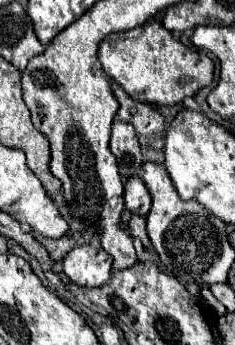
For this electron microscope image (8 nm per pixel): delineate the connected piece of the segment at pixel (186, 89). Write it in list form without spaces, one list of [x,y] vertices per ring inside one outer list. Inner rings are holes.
[[[148,20],[132,30],[108,34],[98,50],[98,60],[104,72],[118,82],[130,96],[158,106],[180,104],[186,96],[194,96],[214,78],[214,62],[210,56],[186,48],[158,20]]]

